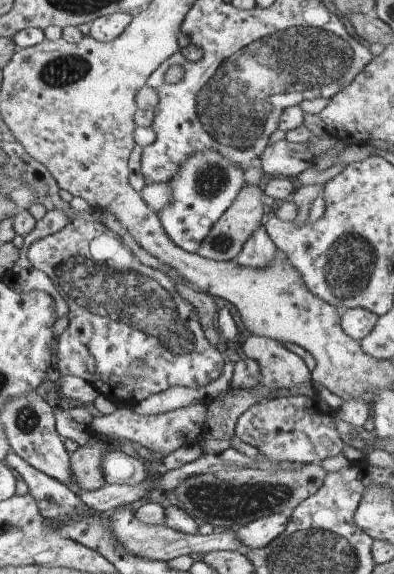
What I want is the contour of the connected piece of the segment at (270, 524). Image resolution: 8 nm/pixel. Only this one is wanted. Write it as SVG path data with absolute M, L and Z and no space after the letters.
M270 514L247 523L236 531L237 540L241 543L237 550L246 555L249 550L266 547L286 529L288 520L284 514Z

